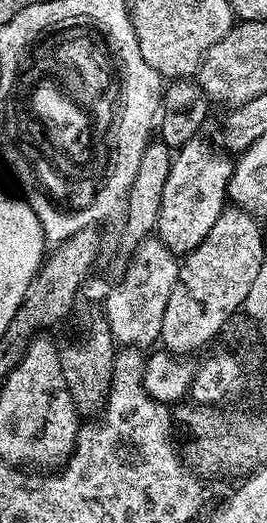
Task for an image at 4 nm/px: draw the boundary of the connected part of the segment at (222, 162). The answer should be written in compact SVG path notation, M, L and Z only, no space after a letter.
M204 136L192 138L175 151L170 176L166 176L166 184L162 188L162 204L154 231L155 237L159 238L162 244L166 244L166 248L170 248L172 254L183 256L198 248L198 244L206 240L206 232L210 232L210 228L214 228L214 224L218 221L218 216L222 216L226 208L226 195L234 165L233 159L227 157L231 158L223 149L215 150Z

